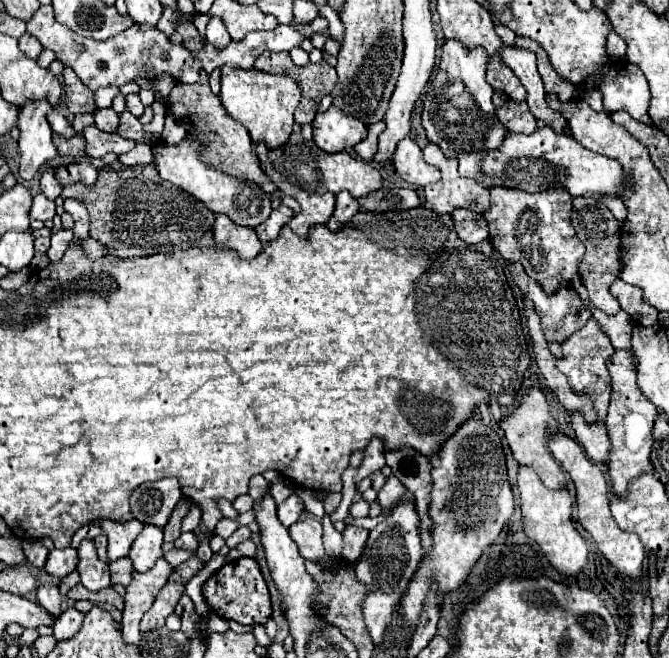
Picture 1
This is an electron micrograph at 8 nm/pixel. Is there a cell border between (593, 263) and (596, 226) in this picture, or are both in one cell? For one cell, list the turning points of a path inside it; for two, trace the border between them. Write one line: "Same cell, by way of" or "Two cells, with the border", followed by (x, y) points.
Same cell, by way of (589, 245)

